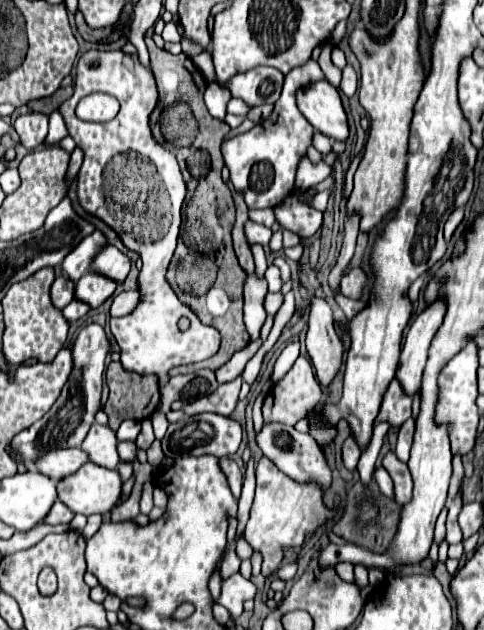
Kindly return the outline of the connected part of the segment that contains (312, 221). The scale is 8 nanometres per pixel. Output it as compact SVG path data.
M298 193L286 195L274 207L274 217L280 229L288 229L298 237L312 237L322 225L322 213L298 199Z

